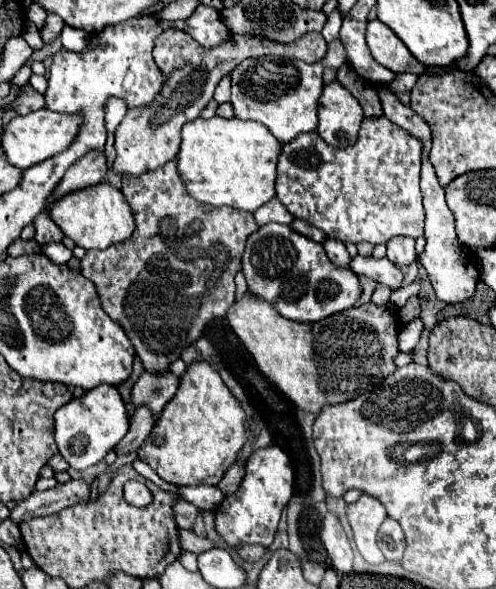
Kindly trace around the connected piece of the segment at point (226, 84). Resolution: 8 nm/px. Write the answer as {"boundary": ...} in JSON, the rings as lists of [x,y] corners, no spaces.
{"boundary":[[[225,75],[225,77],[219,81],[213,99],[215,99],[217,103],[225,103],[225,101],[229,101],[229,95],[231,95],[231,75]]]}

